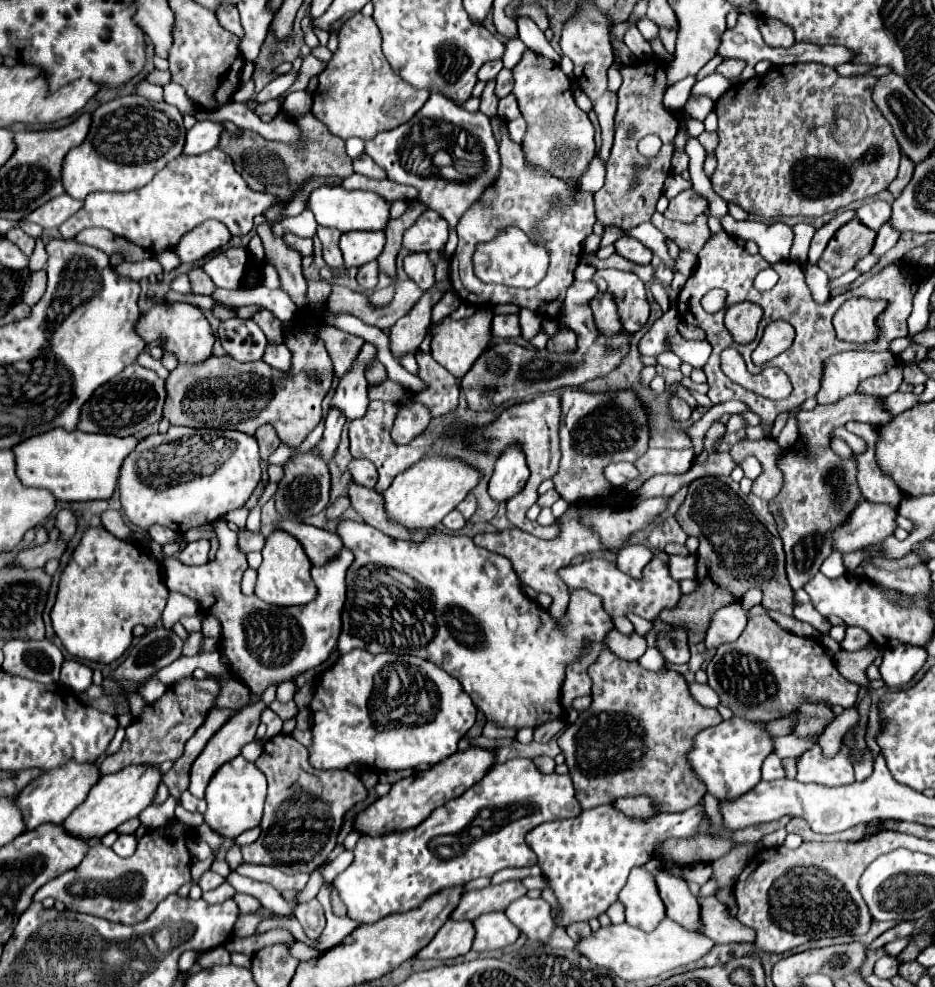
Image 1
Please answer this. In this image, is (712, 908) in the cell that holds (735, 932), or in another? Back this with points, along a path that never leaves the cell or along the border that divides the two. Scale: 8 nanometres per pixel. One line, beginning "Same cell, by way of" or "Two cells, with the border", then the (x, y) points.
Same cell, by way of (723, 922)

